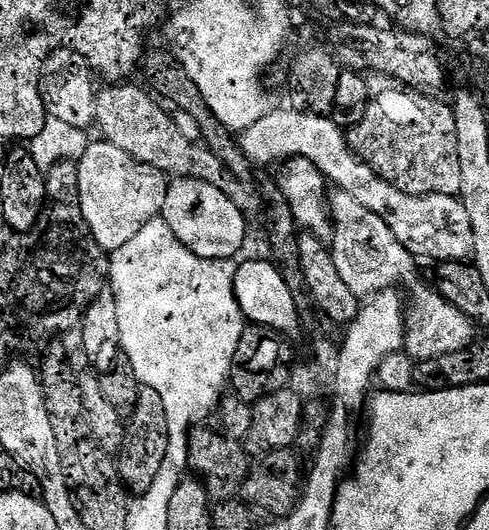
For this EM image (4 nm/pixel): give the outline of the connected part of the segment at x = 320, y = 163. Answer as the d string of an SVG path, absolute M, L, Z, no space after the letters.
M282 107L240 132L238 142L247 160L254 166L273 165L299 157L309 161L324 175L327 171L327 151L338 151L343 146L341 129L333 119L295 107Z

